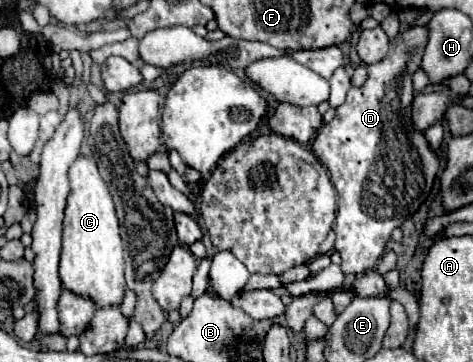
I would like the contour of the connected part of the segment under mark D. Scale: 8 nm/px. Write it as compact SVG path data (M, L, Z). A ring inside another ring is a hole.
M409 28L399 32L389 46L389 54L377 62L367 66L369 78L363 88L351 88L347 100L337 108L335 118L321 126L315 142L313 152L315 156L327 166L331 182L339 192L339 208L337 208L337 222L335 222L335 250L341 254L341 268L345 274L363 274L373 270L381 256L385 254L385 246L391 240L391 232L409 220L419 206L425 202L433 190L433 182L439 172L439 156L431 150L425 134L415 130L411 120L411 100L413 100L413 84L411 76L421 66L423 48L427 42L425 28Z

